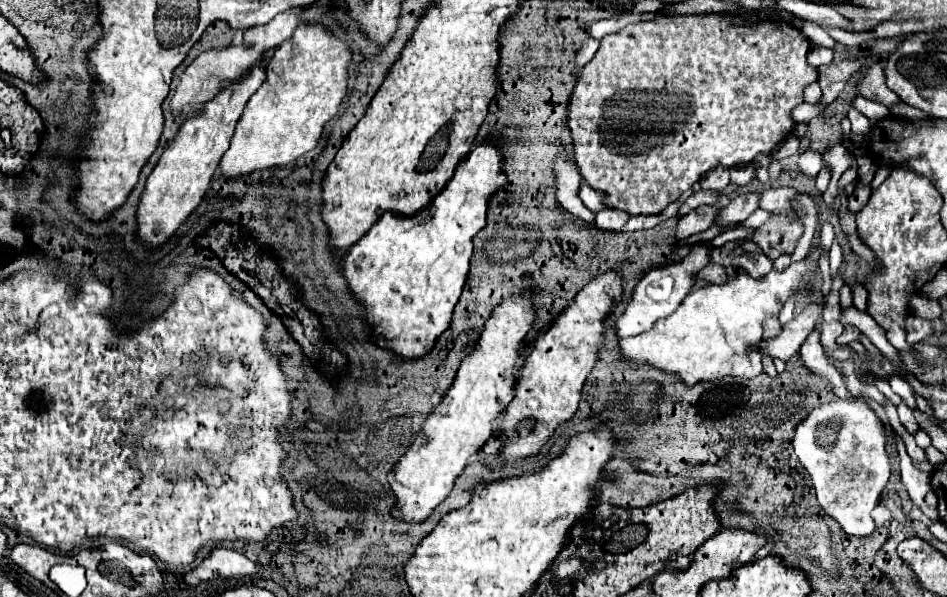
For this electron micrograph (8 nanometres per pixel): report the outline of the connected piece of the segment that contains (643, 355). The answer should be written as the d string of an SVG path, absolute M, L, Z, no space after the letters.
M810 193L809 196L815 203L817 210L818 222L812 244L810 244L810 252L804 260L800 262L792 262L786 270L776 270L772 268L764 278L754 280L748 272L742 272L734 278L730 278L726 284L710 284L704 288L694 288L688 292L686 300L678 306L676 312L672 312L668 318L658 320L652 330L630 336L630 338L622 338L620 340L620 352L630 358L632 362L648 362L656 368L668 370L668 372L676 372L680 374L682 382L686 386L694 386L694 382L700 380L716 380L722 376L746 376L746 378L754 378L762 372L762 362L760 362L760 350L758 344L762 342L762 332L764 332L764 320L766 318L778 318L780 310L784 308L784 304L796 296L800 290L806 290L814 284L816 276L818 276L818 260L824 252L822 244L820 244L821 236L821 208L819 200L816 198L817 194Z

